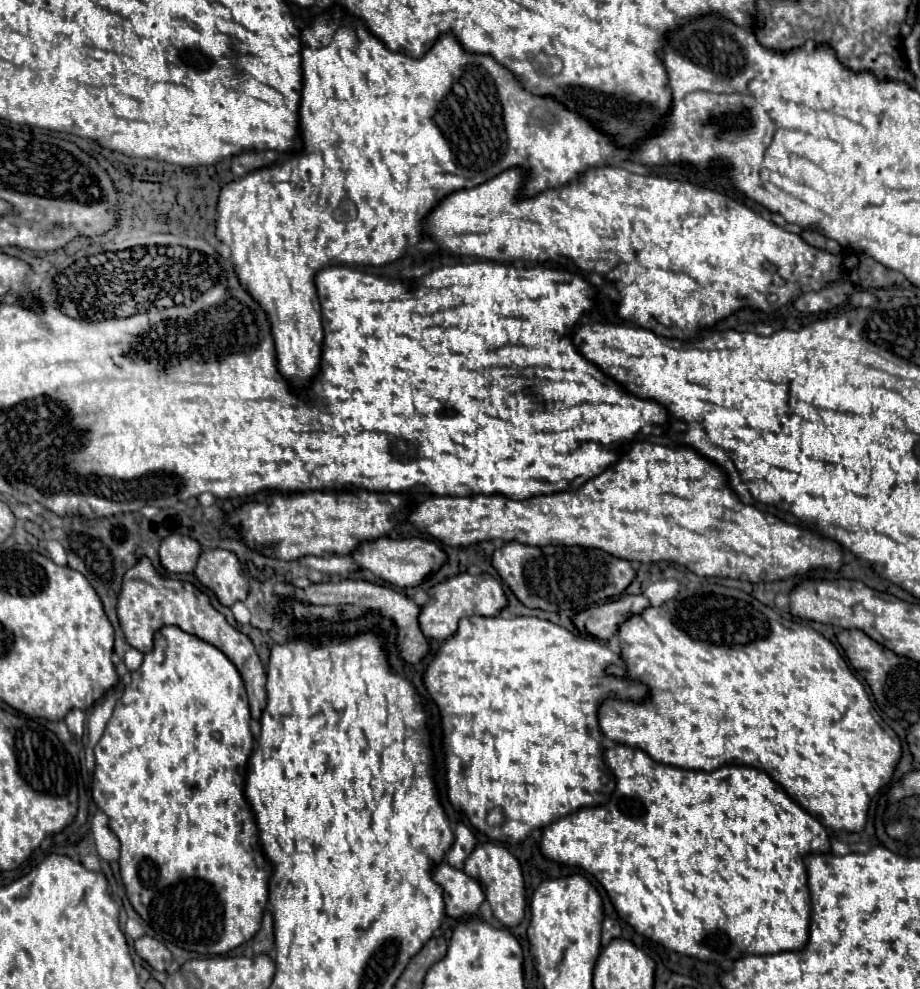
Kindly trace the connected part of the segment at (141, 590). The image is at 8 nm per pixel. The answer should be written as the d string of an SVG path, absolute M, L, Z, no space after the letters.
M142 556L124 576L122 576L122 590L118 596L118 606L116 606L118 618L122 616L122 632L128 640L128 644L132 644L136 650L140 652L148 652L152 650L152 638L154 632L164 626L180 626L182 630L186 628L188 622L188 632L196 634L198 638L214 644L216 648L220 648L238 668L244 684L246 684L246 692L248 692L248 700L250 700L250 712L252 718L258 720L264 706L266 706L266 672L264 666L254 650L254 644L250 642L248 636L244 636L242 632L238 632L236 628L232 628L224 614L220 614L208 594L204 594L200 588L196 588L190 582L182 582L182 580L174 580L168 576L160 576L152 562Z

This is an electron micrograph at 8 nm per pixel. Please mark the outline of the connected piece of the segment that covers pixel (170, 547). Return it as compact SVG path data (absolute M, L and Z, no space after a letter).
M170 534L166 540L162 540L160 562L168 572L188 574L188 572L194 572L200 552L202 552L200 542L192 540L190 536Z

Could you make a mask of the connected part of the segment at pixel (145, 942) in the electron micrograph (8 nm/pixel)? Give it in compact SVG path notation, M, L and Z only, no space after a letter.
M142 936L142 938L138 938L138 940L134 942L134 948L136 948L138 956L144 958L144 960L146 960L154 970L158 970L158 972L164 972L164 970L170 966L170 962L172 962L170 950L168 950L160 940L156 940L156 938L152 938L152 936Z

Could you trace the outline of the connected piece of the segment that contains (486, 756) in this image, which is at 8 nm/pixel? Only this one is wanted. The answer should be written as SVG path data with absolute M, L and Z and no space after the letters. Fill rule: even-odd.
M504 610L494 616L468 616L460 620L458 632L448 638L442 648L438 650L436 658L430 662L424 674L424 684L432 696L432 700L438 704L440 714L442 714L442 728L444 728L444 754L446 754L446 782L448 782L448 798L454 808L462 810L468 814L470 824L486 834L488 838L502 840L502 842L522 842L526 840L534 830L546 828L548 824L560 820L566 814L572 814L580 808L590 808L590 806L606 806L610 800L610 794L616 788L616 778L610 768L606 768L604 762L604 746L602 746L602 732L598 726L598 708L604 700L614 698L614 700L632 700L632 702L644 702L648 698L648 686L642 684L640 680L634 678L618 678L608 674L608 666L622 666L624 660L614 654L610 648L606 648L602 642L594 638L584 638L578 636L558 624L552 624L548 620L530 616L514 616ZM492 808L502 808L506 820L502 826L492 828L486 824L486 814Z

